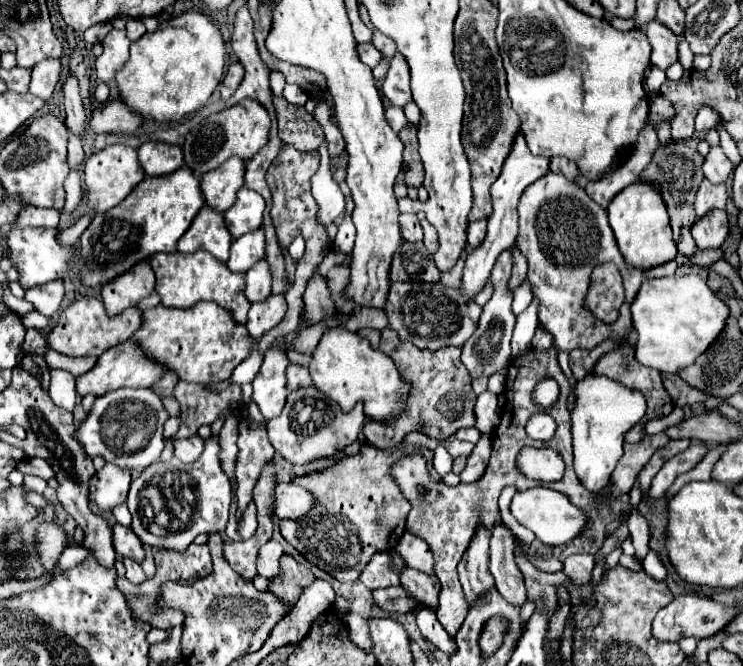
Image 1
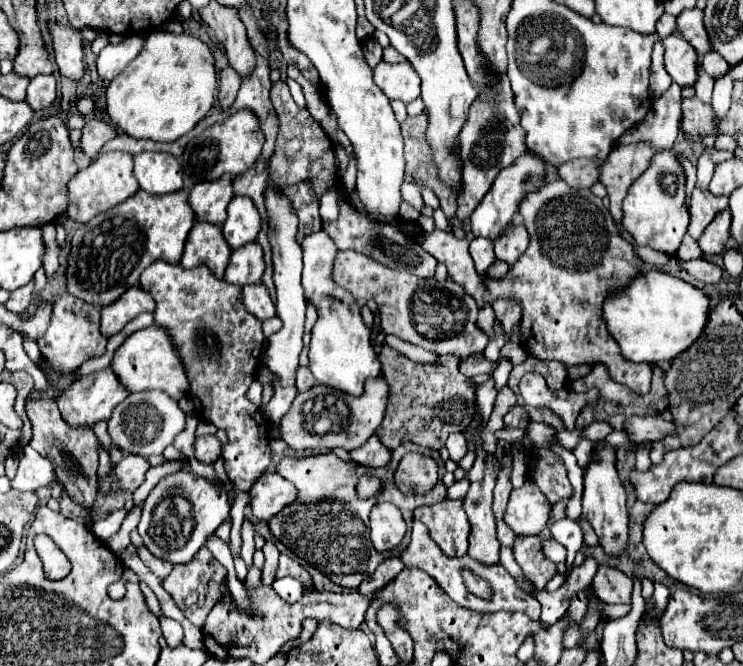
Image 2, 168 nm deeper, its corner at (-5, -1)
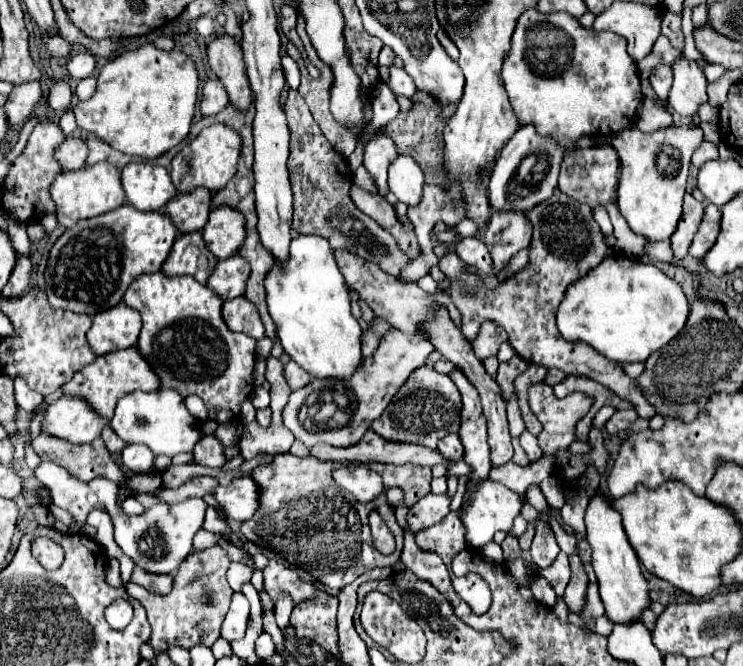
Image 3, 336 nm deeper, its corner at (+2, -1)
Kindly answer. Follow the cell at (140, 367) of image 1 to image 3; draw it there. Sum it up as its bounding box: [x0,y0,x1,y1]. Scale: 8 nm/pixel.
[42,396,110,444]

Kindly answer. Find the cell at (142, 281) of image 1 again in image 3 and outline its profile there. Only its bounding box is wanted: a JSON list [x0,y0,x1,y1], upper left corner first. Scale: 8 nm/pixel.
[88,302,142,356]

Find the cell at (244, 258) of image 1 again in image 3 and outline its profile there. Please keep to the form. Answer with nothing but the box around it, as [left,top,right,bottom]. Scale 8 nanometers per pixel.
[208,254,250,300]

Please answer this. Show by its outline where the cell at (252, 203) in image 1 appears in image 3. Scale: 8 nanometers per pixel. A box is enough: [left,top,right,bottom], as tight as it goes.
[202,206,246,260]

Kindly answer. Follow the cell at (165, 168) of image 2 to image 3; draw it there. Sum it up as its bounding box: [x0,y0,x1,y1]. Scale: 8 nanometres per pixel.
[122,162,176,212]

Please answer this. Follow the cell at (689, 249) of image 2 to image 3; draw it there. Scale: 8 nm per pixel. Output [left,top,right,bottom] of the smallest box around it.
[646,240,674,262]

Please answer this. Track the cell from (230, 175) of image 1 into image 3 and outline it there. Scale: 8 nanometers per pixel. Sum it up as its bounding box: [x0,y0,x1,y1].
[166,186,212,232]

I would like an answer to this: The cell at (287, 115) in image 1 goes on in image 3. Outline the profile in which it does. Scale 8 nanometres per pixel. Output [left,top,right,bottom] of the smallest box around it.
[284,90,408,276]

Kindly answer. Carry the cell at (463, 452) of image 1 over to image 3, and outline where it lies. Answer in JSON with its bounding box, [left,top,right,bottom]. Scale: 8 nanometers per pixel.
[438,434,464,462]

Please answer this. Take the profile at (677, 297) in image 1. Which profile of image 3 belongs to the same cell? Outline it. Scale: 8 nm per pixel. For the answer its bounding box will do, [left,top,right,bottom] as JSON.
[556,252,690,362]

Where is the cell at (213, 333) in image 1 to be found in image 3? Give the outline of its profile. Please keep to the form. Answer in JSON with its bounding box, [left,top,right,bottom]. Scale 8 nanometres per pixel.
[62,346,162,418]

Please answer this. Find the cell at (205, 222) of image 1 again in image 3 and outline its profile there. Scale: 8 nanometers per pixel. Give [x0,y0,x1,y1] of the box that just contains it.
[162,232,218,284]

